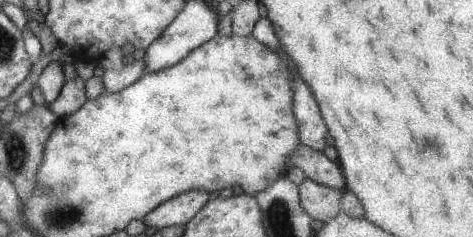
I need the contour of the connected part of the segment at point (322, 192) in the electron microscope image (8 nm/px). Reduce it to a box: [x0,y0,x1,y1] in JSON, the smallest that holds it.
[299,178,342,221]

